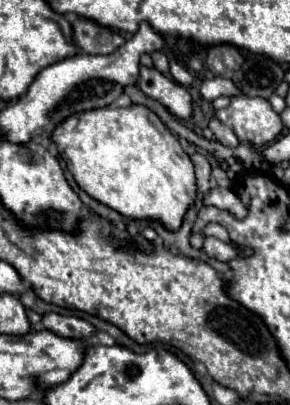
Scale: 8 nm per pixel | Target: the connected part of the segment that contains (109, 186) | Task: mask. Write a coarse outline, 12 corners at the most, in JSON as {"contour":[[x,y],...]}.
{"contour":[[146,106],[72,114],[50,140],[78,186],[178,230],[194,166]]}

